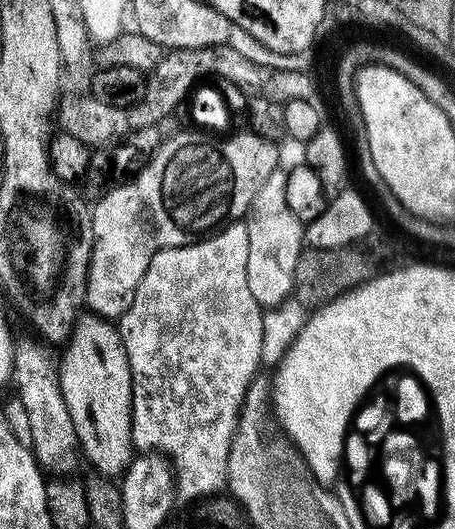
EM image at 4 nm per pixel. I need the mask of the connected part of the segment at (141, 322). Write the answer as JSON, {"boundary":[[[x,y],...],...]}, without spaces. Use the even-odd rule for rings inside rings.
{"boundary":[[[231,223],[219,228],[213,235],[195,239],[189,245],[160,250],[148,263],[148,269],[144,272],[144,277],[135,291],[132,305],[120,318],[120,332],[128,355],[130,374],[132,375],[132,391],[134,392],[134,410],[131,412],[134,448],[138,451],[165,454],[176,470],[177,496],[182,499],[187,497],[190,501],[196,500],[197,497],[209,499],[221,494],[227,488],[230,443],[234,434],[238,432],[238,416],[245,402],[246,392],[254,378],[259,376],[262,365],[261,331],[264,309],[258,305],[256,299],[253,298],[251,288],[248,287],[248,272],[245,271],[248,265],[248,243],[249,233],[245,224]]]}

